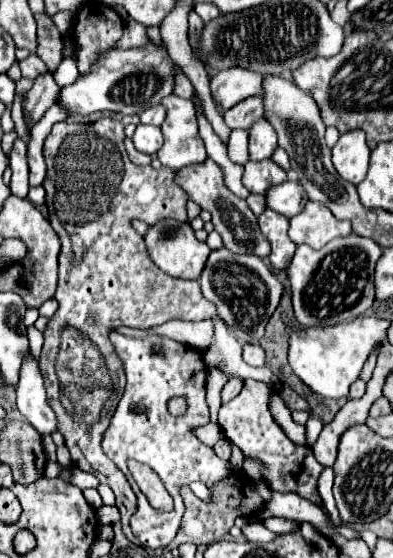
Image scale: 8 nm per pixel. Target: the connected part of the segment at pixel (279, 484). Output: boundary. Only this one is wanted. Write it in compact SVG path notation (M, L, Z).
M245 380L241 394L223 404L219 410L219 426L223 428L227 440L241 448L245 458L255 458L263 464L261 476L269 482L269 488L281 494L293 492L317 506L321 506L321 496L317 492L317 480L323 472L323 466L315 460L309 446L295 446L283 430L275 424L269 412L269 400L273 390L265 382Z

